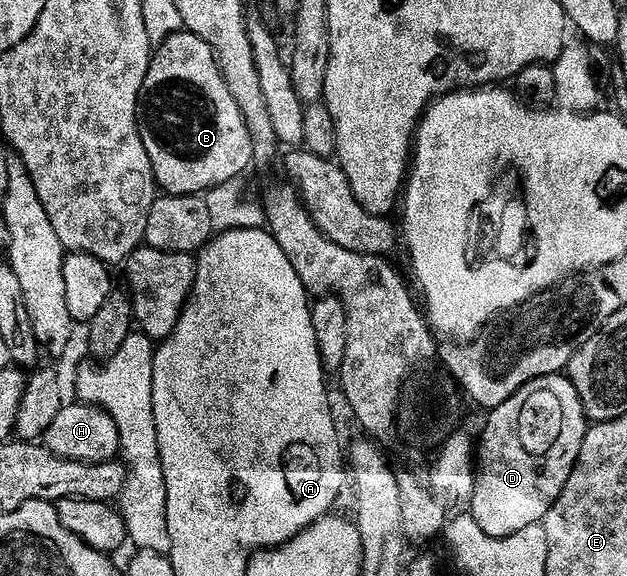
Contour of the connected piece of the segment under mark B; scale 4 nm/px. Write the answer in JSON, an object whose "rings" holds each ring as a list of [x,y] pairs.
{"rings":[[[184,29],[167,37],[152,52],[147,77],[141,86],[137,127],[141,130],[143,149],[147,149],[147,157],[151,157],[158,188],[166,195],[204,196],[212,187],[241,179],[244,171],[255,163],[247,121],[235,97],[231,97],[231,89],[227,89],[227,81],[223,81],[211,45]]]}

